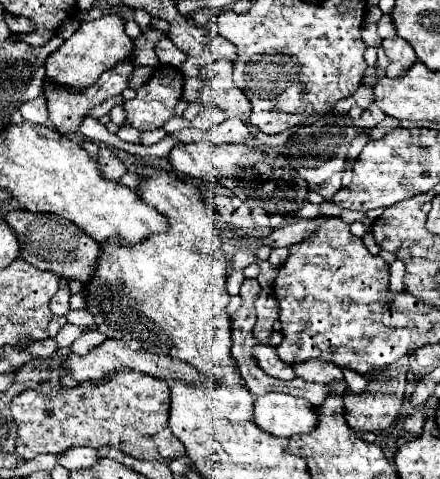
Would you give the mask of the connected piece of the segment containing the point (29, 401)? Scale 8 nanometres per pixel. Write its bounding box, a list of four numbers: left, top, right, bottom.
[11,370,185,460]

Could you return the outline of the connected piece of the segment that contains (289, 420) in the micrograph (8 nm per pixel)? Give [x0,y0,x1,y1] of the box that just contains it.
[253,392,317,438]

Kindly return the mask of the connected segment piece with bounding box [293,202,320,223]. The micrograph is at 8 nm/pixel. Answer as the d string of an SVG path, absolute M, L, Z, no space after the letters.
M305 202L303 207L296 213L293 223L298 222L301 218L313 218L320 211L320 204Z

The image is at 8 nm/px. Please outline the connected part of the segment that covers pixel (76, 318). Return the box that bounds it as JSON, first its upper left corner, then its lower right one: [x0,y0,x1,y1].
[67,308,93,326]

